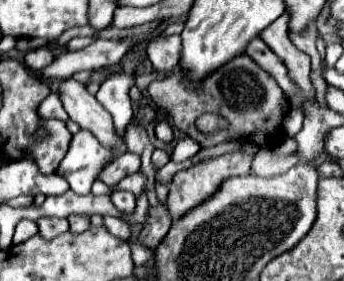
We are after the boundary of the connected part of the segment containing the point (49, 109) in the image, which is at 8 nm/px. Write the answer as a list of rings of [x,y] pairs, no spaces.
[[[51,92],[51,94],[41,102],[41,106],[37,108],[37,114],[39,114],[41,120],[49,120],[51,116],[63,116],[63,120],[69,118],[67,112],[63,110],[61,102],[59,102],[59,96],[57,96],[55,92]]]

